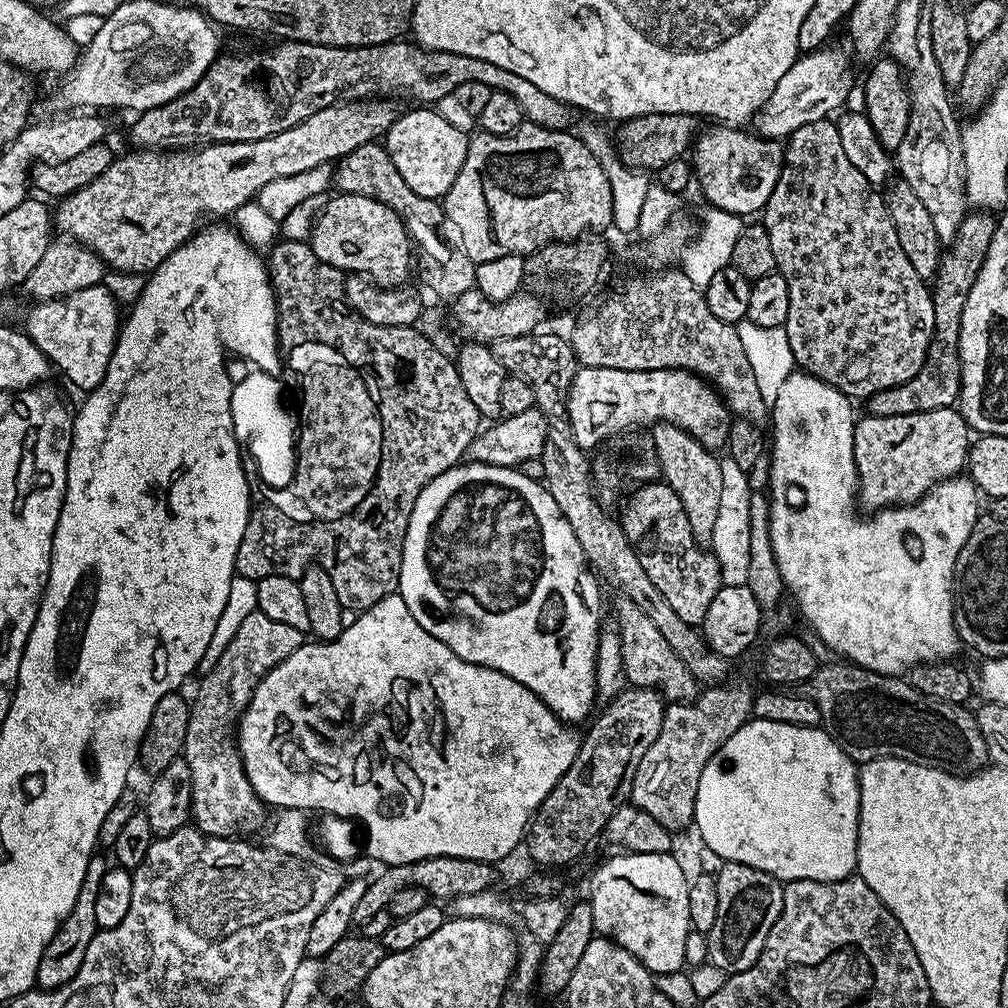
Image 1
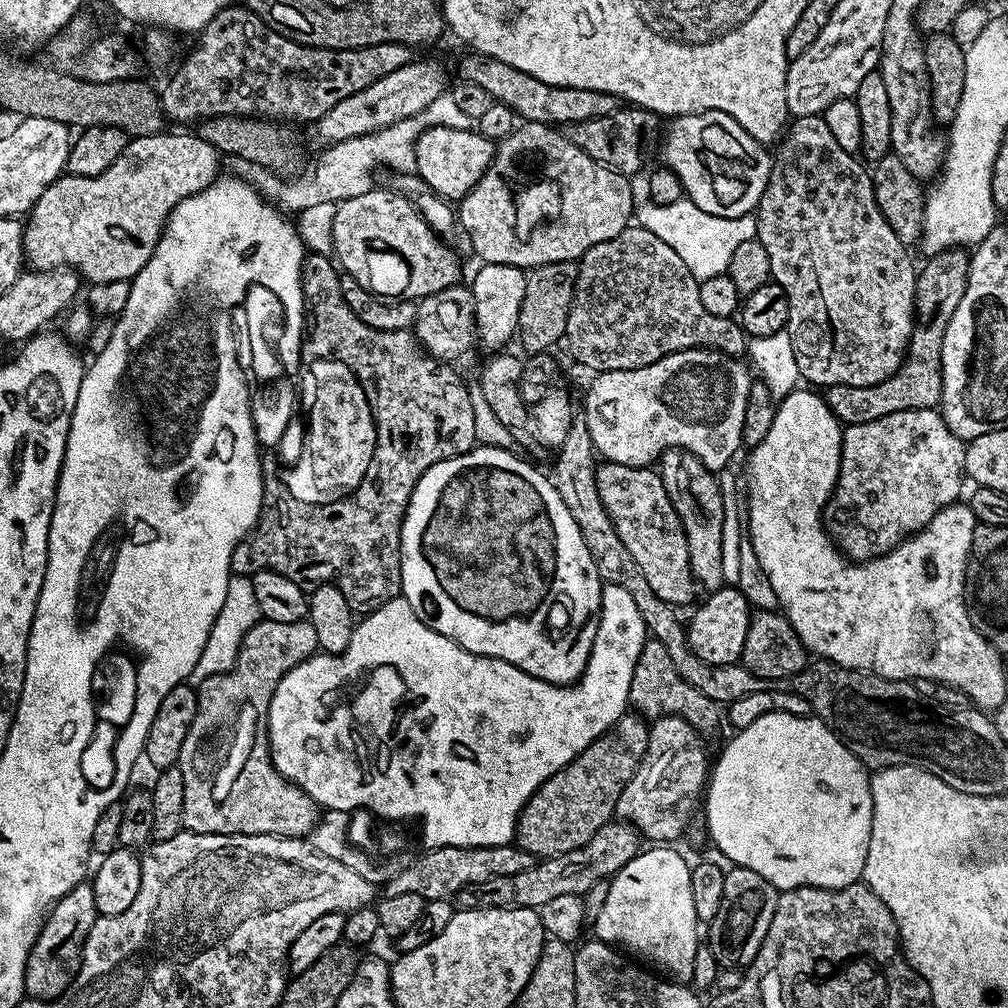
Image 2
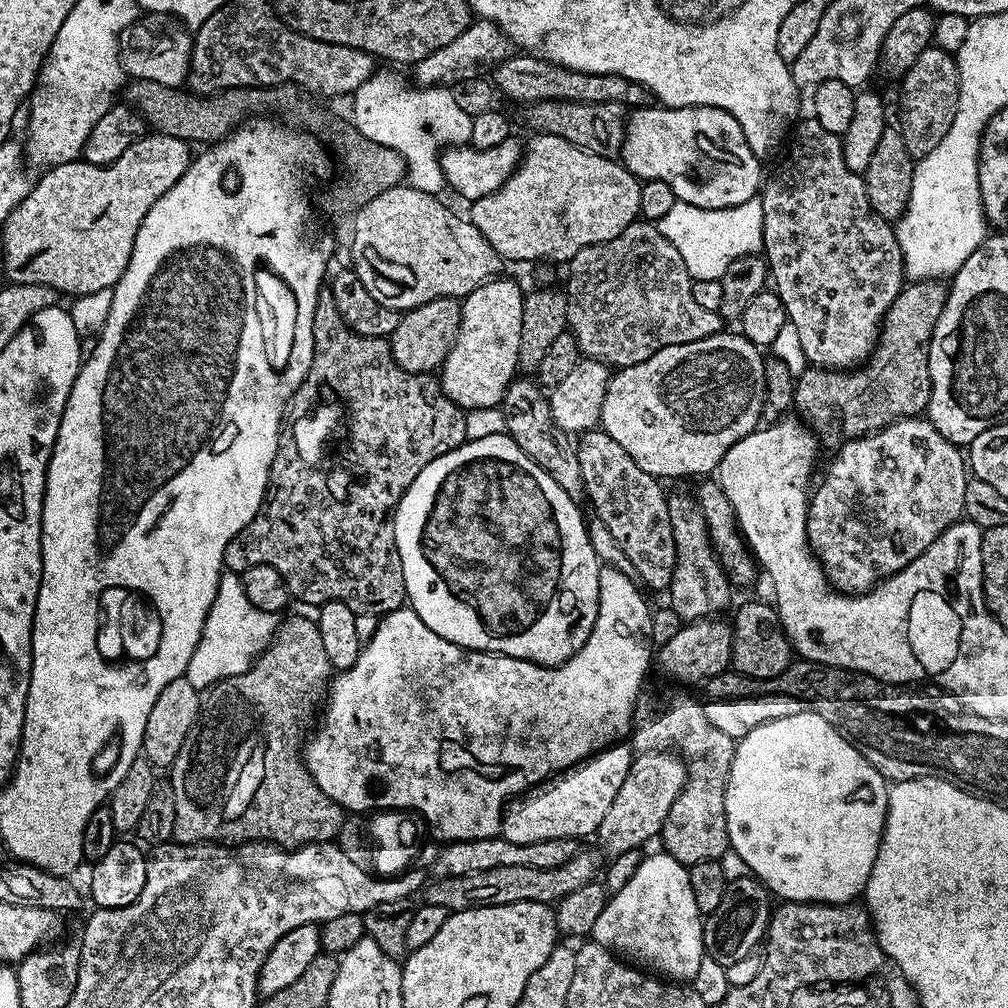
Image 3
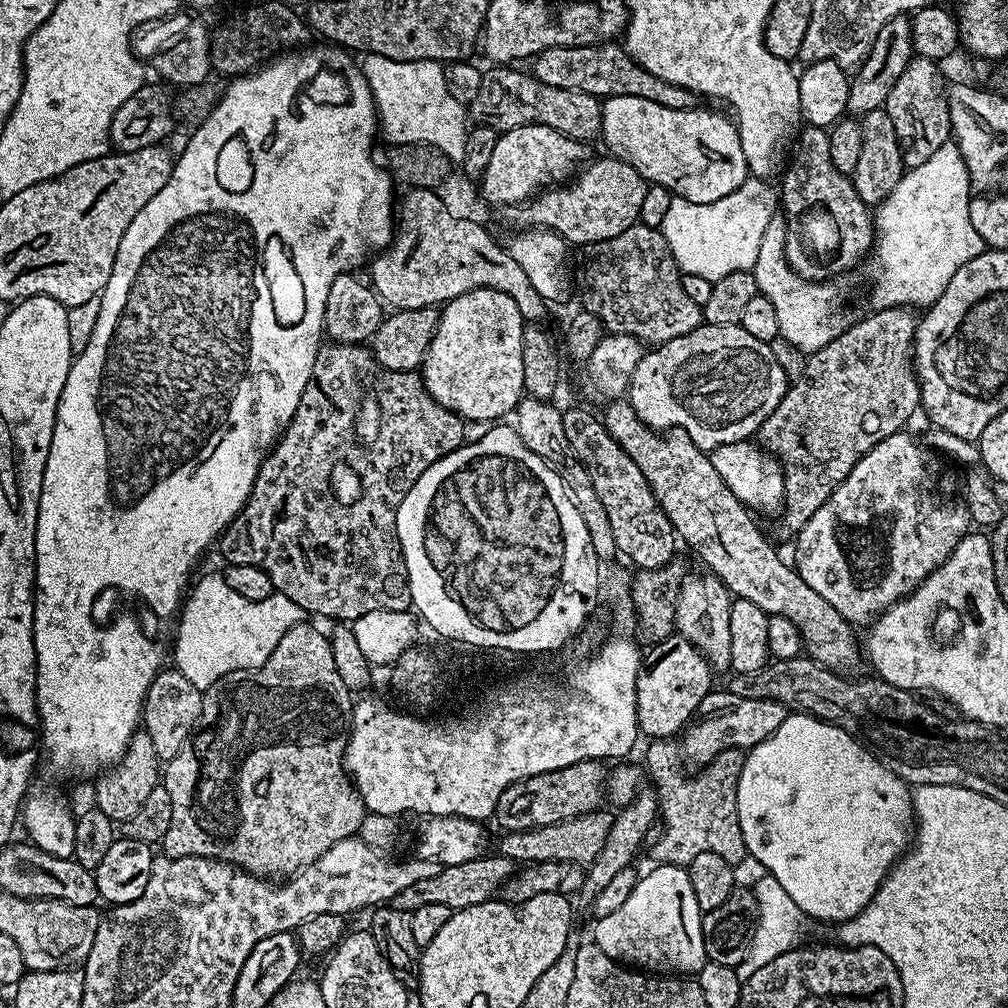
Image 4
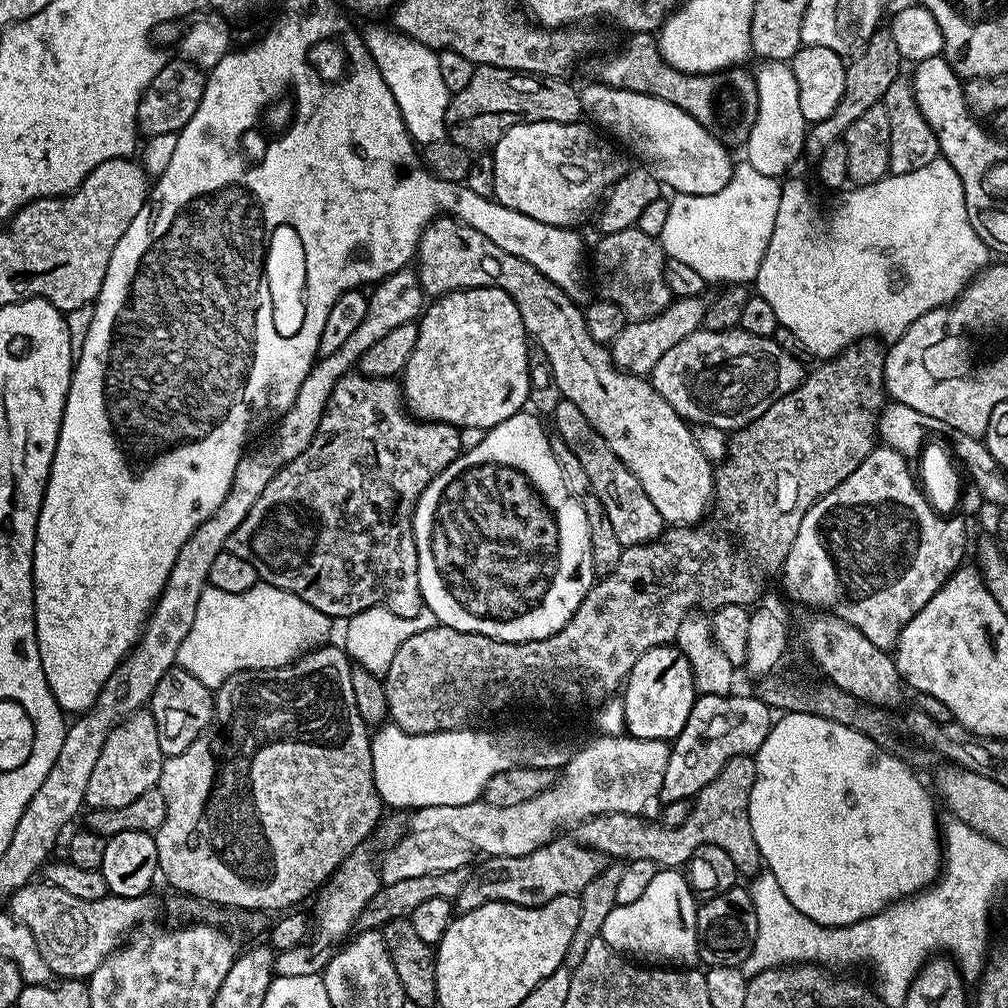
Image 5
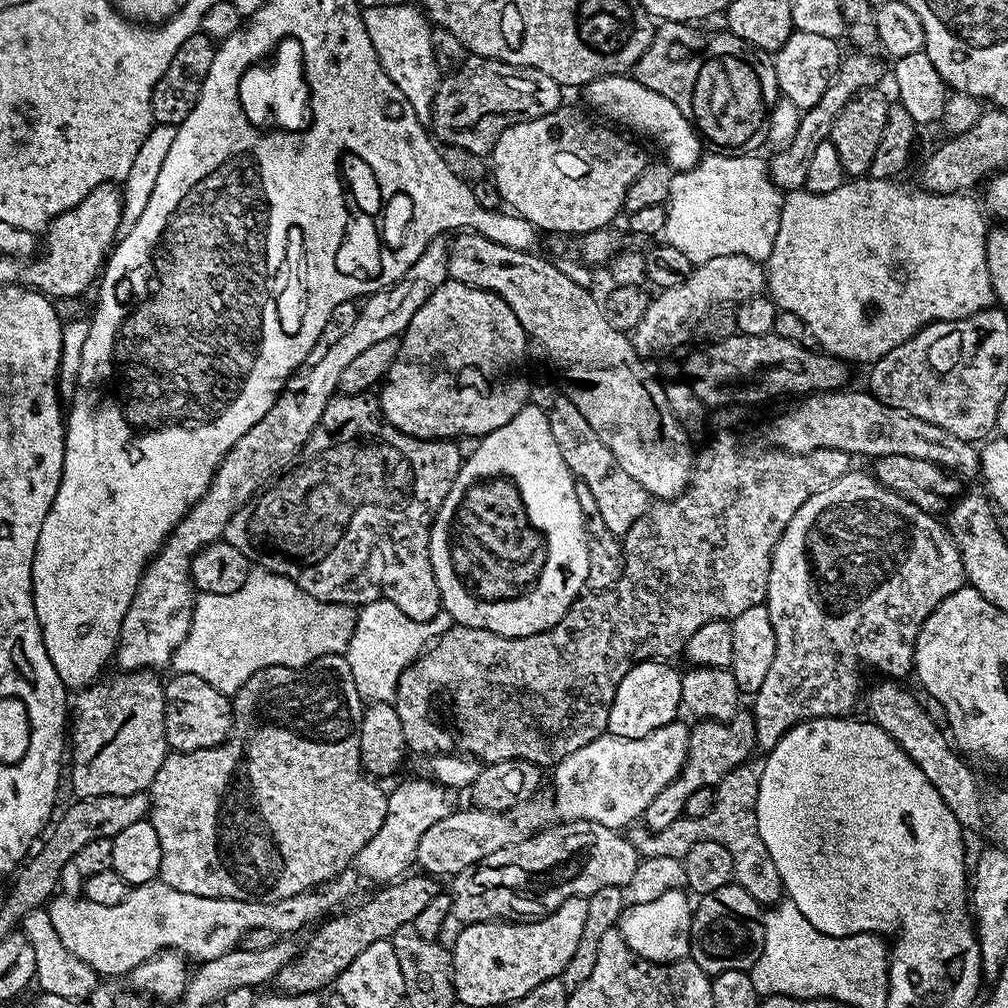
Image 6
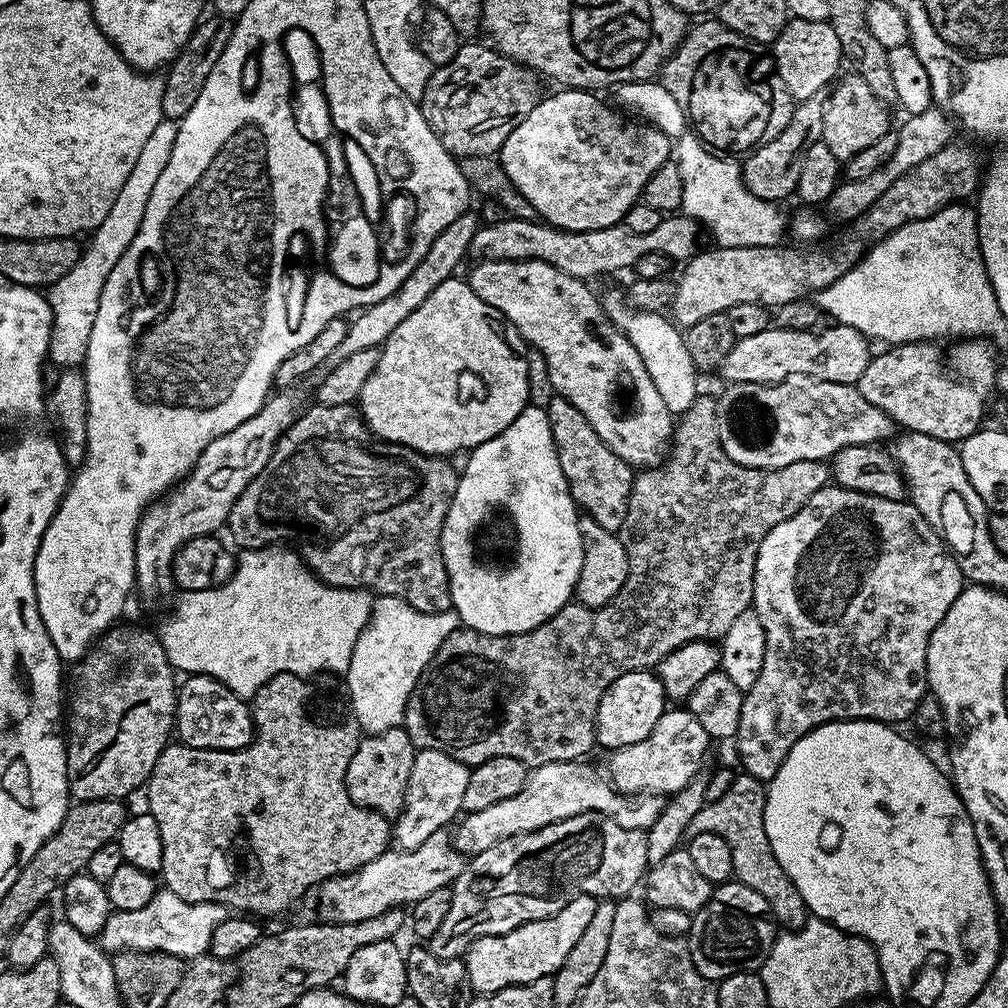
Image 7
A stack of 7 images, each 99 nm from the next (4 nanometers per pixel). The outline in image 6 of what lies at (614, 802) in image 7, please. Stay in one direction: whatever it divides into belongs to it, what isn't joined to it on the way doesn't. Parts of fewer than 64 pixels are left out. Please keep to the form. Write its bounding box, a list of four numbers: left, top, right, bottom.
[415,806,538,878]

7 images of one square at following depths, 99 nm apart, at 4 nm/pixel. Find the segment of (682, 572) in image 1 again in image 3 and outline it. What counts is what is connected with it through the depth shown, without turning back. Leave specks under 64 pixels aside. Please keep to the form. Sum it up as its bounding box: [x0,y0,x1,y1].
[576,430,676,589]

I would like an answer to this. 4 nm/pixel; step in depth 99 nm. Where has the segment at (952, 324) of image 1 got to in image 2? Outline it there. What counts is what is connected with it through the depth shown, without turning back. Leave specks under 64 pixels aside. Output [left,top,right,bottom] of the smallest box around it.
[826,248,970,425]

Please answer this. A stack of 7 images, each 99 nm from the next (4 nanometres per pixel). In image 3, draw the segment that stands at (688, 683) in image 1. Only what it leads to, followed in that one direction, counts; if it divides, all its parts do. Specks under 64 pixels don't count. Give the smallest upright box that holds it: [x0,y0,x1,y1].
[630,696,737,866]

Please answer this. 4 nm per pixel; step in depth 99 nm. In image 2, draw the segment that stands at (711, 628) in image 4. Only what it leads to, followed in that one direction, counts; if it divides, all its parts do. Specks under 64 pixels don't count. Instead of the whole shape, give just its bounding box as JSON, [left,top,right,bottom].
[658,448,724,590]

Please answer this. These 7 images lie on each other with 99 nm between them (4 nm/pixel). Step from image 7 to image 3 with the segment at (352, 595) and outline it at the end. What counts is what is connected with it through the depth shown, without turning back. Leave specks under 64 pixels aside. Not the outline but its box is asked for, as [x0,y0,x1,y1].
[186,571,277,690]

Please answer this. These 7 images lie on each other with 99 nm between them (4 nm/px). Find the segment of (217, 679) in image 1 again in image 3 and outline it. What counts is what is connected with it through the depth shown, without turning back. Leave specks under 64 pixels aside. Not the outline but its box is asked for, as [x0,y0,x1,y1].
[170,616,346,848]

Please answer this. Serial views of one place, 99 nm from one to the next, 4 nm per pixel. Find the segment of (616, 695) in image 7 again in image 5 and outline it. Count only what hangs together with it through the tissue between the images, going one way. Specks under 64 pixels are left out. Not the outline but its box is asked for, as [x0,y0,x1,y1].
[622,644,697,742]

